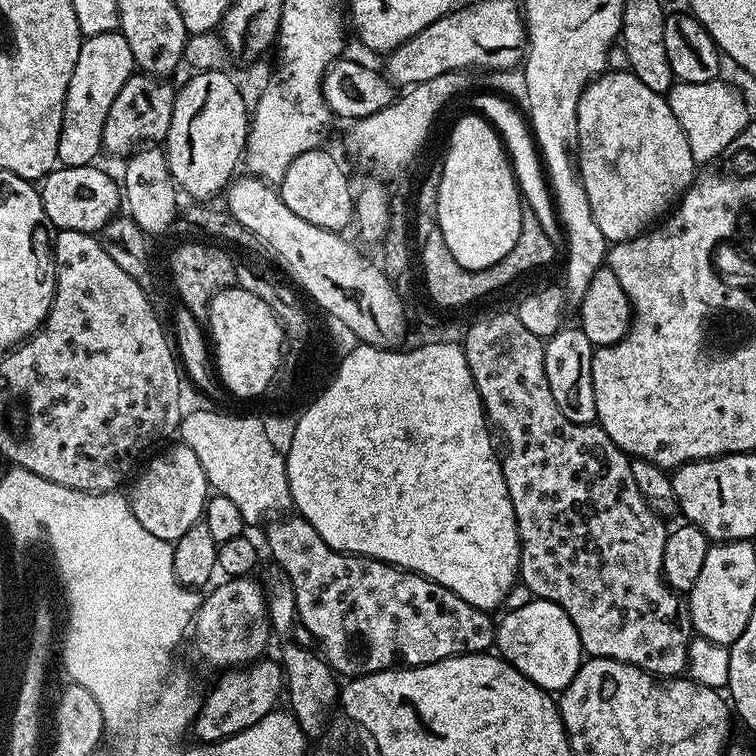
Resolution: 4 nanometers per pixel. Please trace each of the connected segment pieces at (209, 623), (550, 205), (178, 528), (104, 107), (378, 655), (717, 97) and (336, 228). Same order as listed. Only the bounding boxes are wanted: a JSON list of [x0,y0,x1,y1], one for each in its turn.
[[190,576,274,670],[476,96,567,252],[128,442,210,542],[58,32,137,168],[267,514,496,678],[666,78,750,166],[278,147,354,232]]

